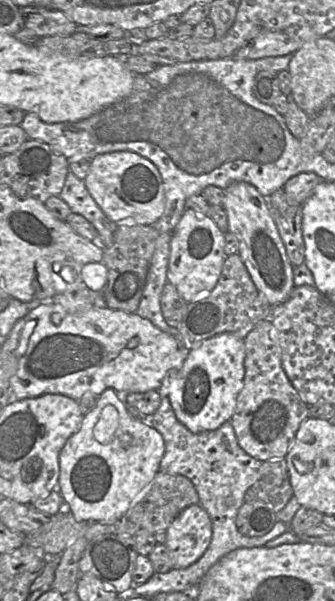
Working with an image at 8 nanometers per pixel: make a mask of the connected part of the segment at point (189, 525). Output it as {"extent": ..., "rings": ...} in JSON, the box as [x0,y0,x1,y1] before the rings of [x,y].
{"extent":[164,503,212,568],"rings":[[[198,503],[185,508],[166,530],[164,545],[173,557],[174,568],[186,568],[196,562],[207,550],[212,538],[212,522],[209,514]]]}

